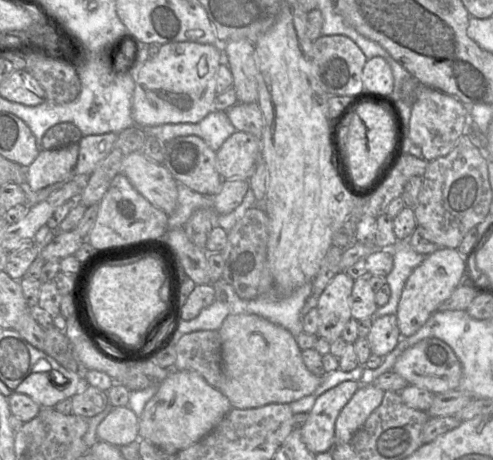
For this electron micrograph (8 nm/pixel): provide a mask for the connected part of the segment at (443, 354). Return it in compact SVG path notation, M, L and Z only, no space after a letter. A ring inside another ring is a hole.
M426 338L407 348L397 358L392 371L402 376L408 385L426 389L434 394L457 389L462 377L462 366L458 357L449 345L437 338Z

